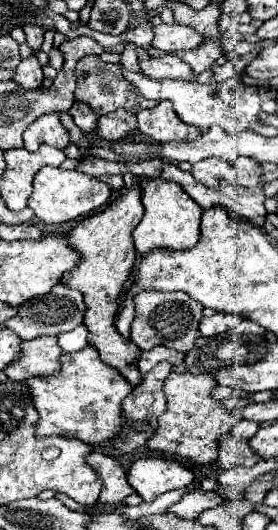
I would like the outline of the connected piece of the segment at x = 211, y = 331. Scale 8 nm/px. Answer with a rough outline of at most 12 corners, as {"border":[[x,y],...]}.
{"border":[[214,313],[200,323],[200,335],[224,333],[234,329],[242,317]]}

